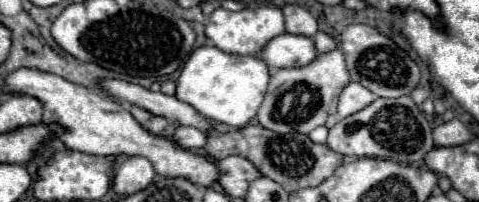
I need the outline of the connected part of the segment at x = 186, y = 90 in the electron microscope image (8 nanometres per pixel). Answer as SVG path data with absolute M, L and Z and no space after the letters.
M201 46L193 50L189 60L185 62L179 78L177 78L177 92L175 96L187 104L191 104L199 114L233 126L243 128L255 118L265 90L269 82L269 72L263 60L255 56L233 56L225 54L215 46Z

